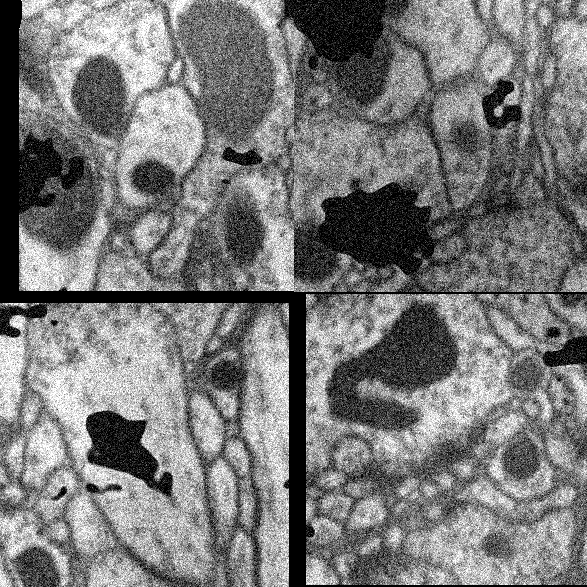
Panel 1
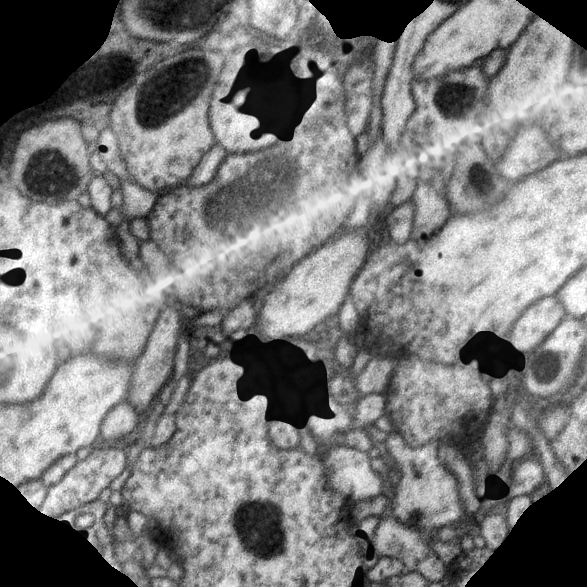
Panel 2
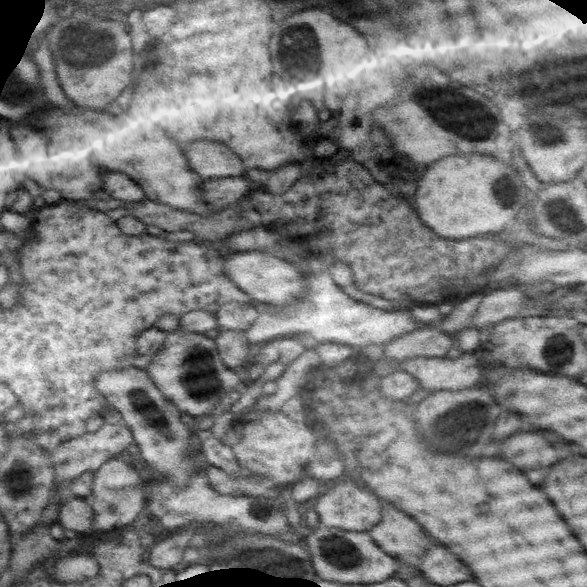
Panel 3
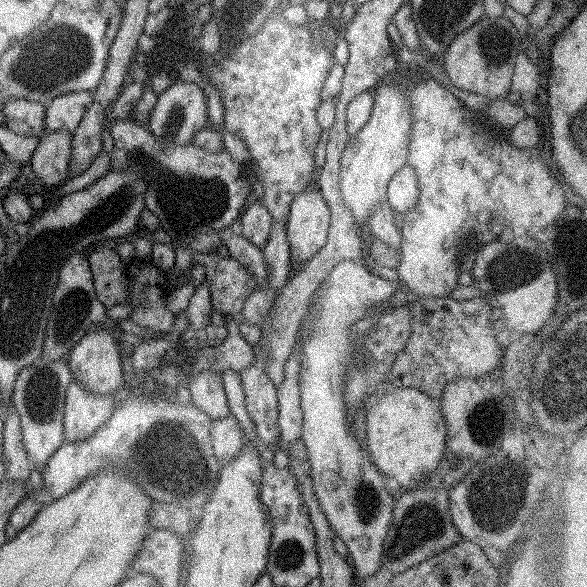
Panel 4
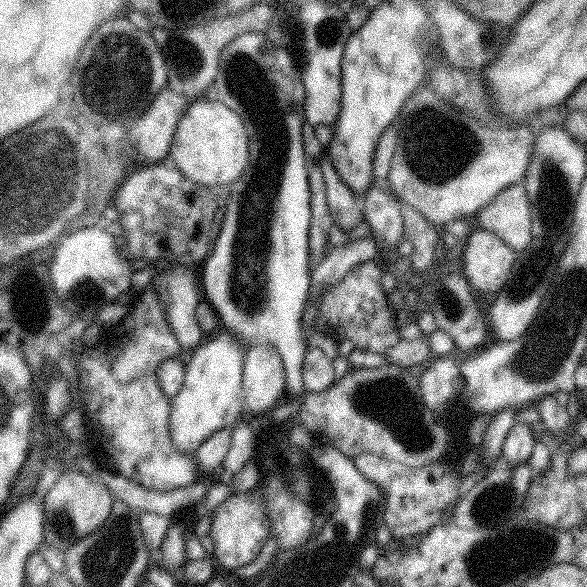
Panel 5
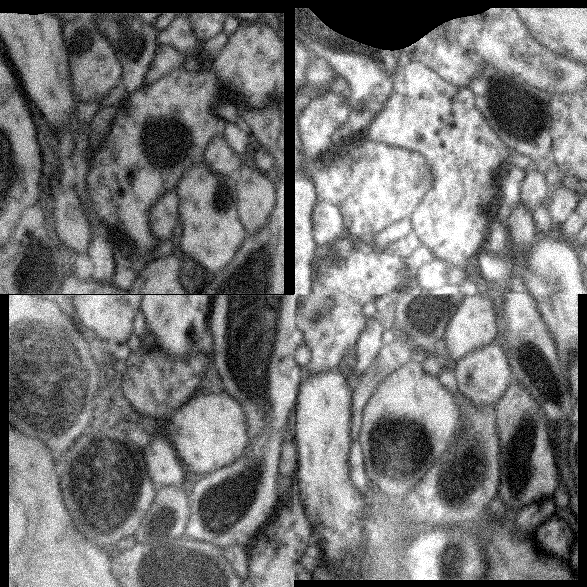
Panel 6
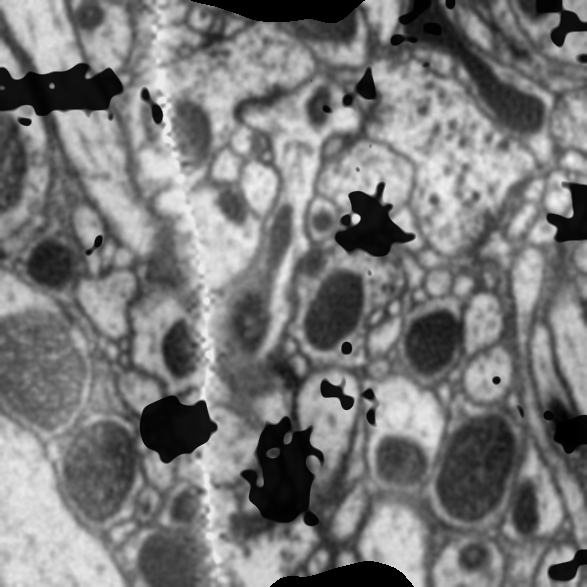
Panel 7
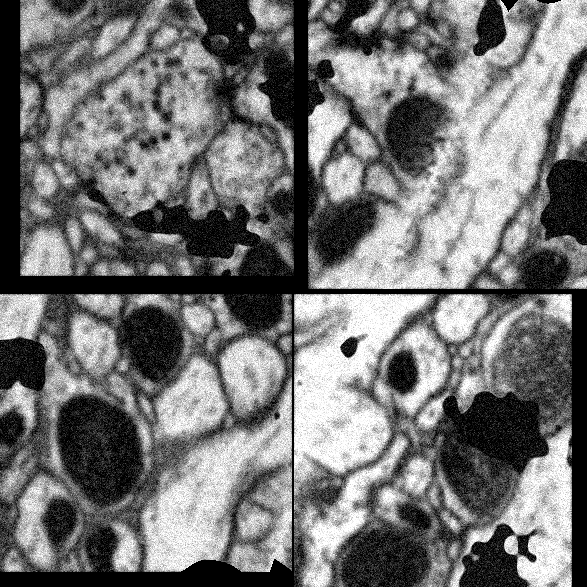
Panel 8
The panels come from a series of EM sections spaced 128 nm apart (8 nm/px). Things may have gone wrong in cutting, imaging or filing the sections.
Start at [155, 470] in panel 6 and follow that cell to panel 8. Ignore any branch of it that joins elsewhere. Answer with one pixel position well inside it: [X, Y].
[418, 473]

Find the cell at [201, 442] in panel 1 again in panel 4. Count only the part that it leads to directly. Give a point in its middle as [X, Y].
[95, 362]

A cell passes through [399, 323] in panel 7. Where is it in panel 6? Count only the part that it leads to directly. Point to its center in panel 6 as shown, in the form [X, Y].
[366, 348]

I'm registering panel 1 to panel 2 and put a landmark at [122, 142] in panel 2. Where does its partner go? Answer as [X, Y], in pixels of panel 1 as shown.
[90, 32]

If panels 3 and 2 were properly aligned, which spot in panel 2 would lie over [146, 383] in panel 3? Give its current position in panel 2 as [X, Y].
[324, 471]

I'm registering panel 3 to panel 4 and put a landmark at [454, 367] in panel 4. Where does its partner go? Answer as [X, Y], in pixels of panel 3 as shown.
[406, 147]

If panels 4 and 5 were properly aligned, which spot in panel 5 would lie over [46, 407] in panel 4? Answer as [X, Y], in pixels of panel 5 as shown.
[552, 209]

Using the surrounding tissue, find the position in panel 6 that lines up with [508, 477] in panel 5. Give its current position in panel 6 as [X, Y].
[528, 144]

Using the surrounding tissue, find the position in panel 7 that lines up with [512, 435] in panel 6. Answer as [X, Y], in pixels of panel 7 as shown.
[523, 451]

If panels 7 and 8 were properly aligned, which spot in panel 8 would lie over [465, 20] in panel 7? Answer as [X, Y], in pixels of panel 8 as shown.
[136, 4]

